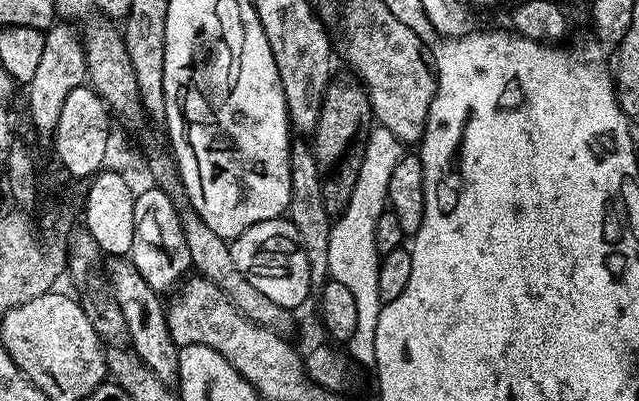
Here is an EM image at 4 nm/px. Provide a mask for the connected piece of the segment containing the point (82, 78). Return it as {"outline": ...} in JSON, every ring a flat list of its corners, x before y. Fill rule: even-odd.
{"outline":[[54,24,45,33,43,56,41,56,39,68,35,70,35,79,31,79,27,86,29,113,33,116,34,127,46,135,52,134,56,130,59,111,67,95,71,95,75,87,86,84,86,81,85,47,82,34,72,24]]}

